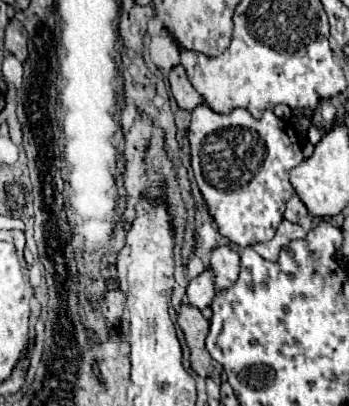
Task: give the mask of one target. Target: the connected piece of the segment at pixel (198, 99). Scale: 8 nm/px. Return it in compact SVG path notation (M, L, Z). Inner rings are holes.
M177 65L177 67L171 69L169 83L171 83L171 93L173 93L173 97L175 97L175 101L177 101L177 105L181 109L193 111L197 105L203 103L203 97L191 85L191 81L189 81L183 65Z

